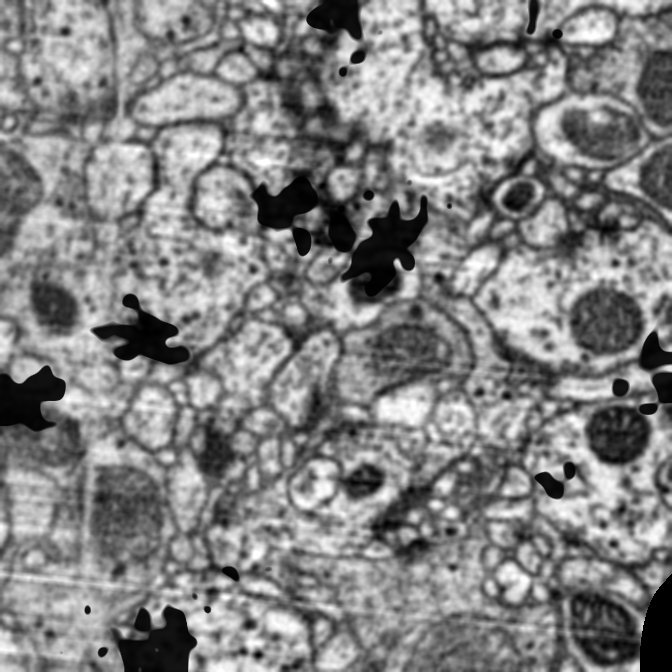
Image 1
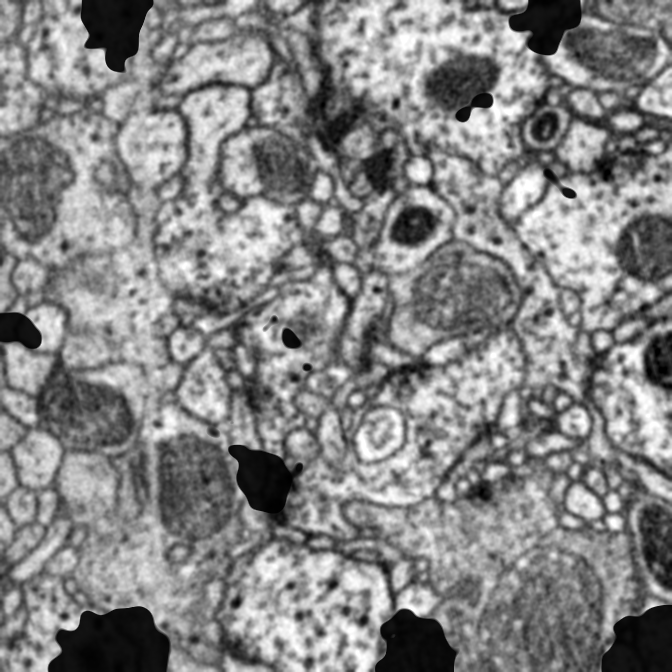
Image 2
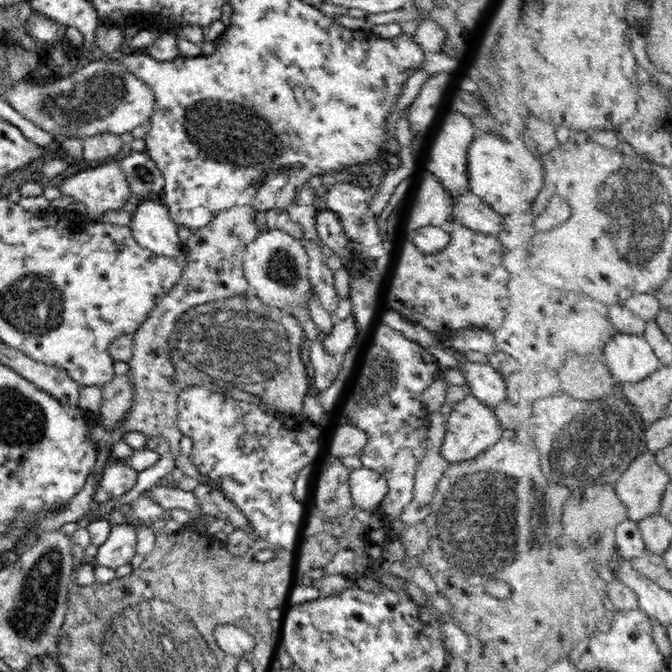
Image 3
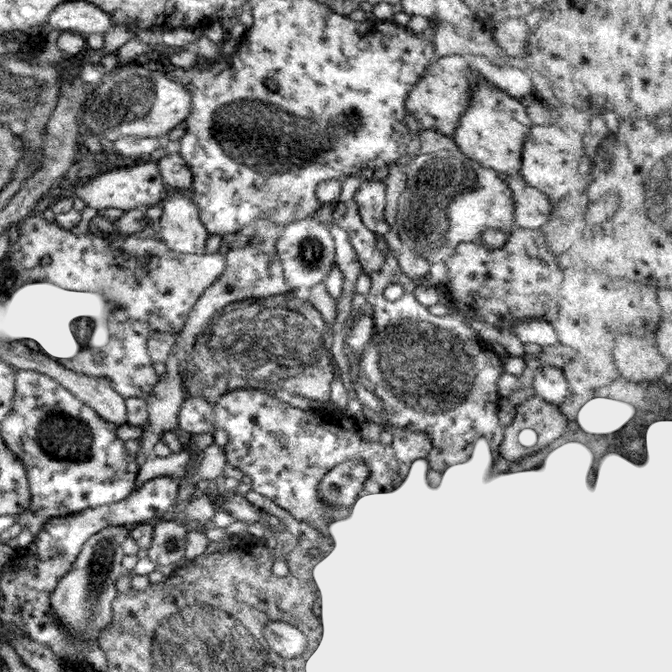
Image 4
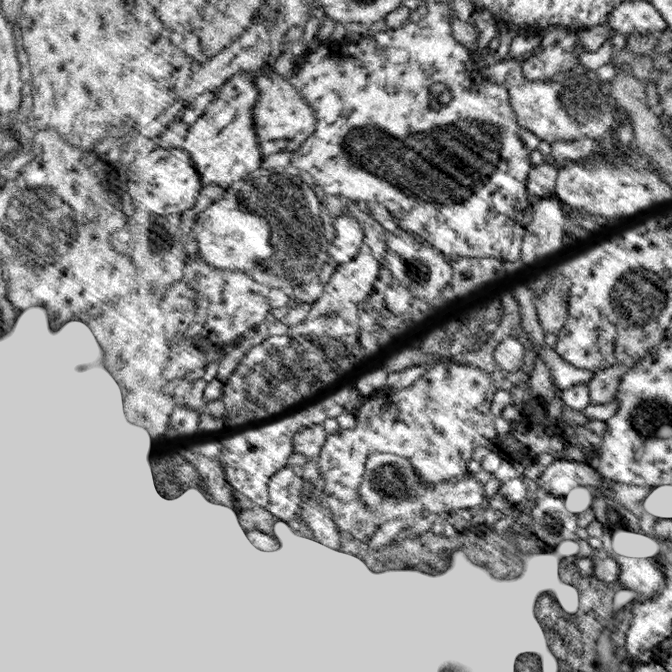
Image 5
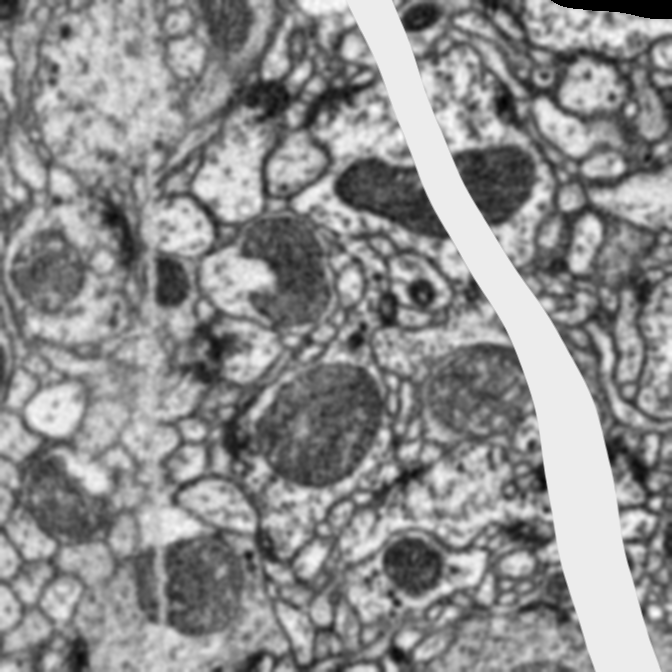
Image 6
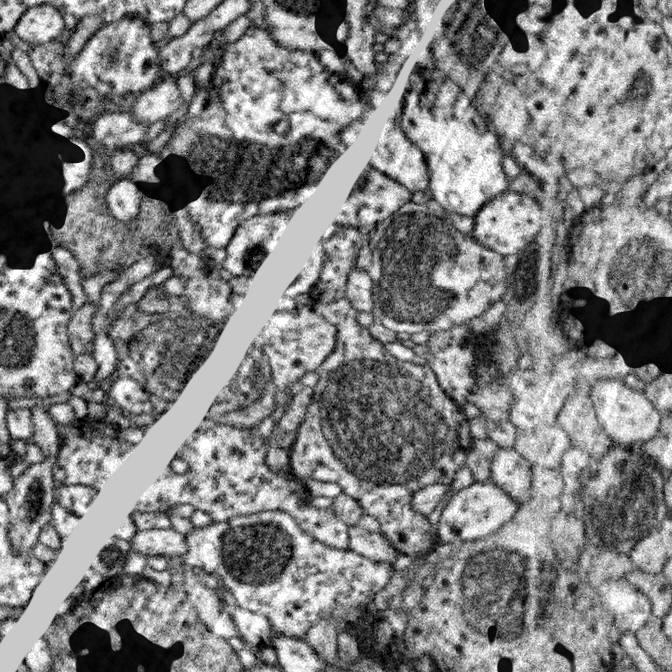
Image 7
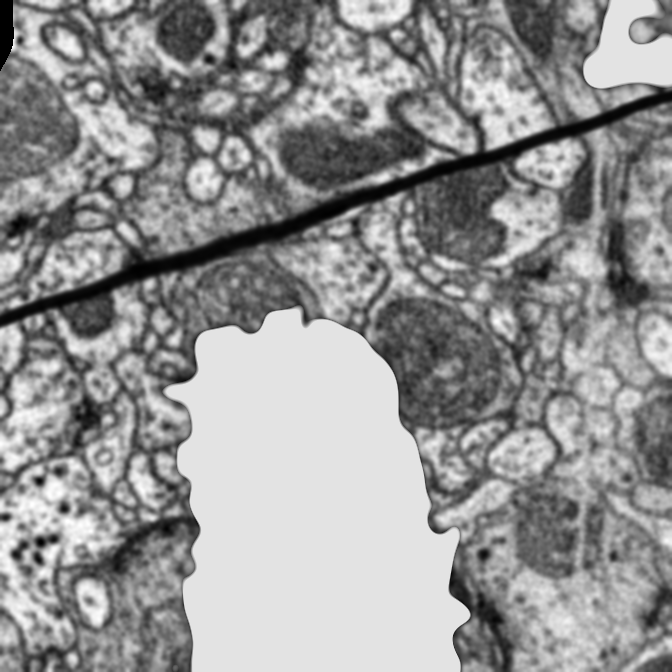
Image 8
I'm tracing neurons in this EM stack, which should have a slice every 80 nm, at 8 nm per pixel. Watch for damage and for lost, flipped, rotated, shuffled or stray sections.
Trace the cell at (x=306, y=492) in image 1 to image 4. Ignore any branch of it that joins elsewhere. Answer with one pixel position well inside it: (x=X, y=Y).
(x=339, y=488)

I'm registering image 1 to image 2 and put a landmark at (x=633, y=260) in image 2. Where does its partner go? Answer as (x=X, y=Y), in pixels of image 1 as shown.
(x=589, y=336)

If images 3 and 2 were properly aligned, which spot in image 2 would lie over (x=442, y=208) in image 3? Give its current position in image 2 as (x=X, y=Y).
(x=216, y=176)

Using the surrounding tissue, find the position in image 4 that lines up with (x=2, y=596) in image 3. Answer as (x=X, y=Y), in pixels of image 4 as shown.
(x=53, y=607)

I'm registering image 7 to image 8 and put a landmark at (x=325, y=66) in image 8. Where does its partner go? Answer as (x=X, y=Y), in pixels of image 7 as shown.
(x=247, y=87)

